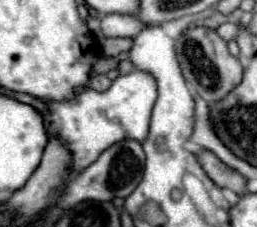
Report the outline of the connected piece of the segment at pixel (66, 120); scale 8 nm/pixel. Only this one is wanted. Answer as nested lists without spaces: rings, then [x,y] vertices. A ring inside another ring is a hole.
[[[132,70],[130,74],[120,74],[106,92],[86,90],[68,102],[48,102],[50,114],[44,116],[44,126],[48,134],[60,136],[72,154],[72,176],[76,176],[90,160],[98,158],[102,148],[114,144],[114,140],[126,140],[126,136],[142,142],[150,126],[150,112],[154,100],[158,98],[156,80],[152,74],[142,70]]]

